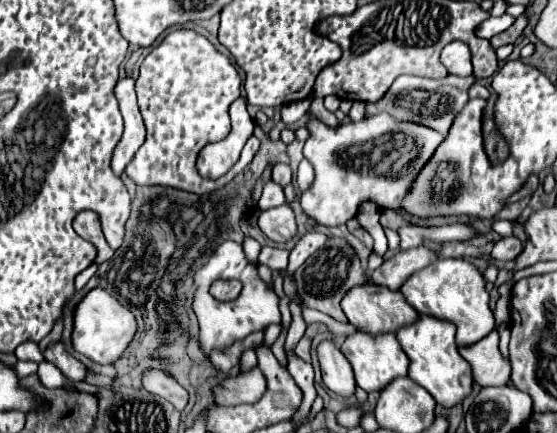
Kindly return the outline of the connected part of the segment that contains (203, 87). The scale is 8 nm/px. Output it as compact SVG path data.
M192 30L170 32L140 66L136 94L148 136L126 166L125 173L138 186L168 186L198 196L226 186L234 176L245 170L258 152L260 140L256 136L246 142L238 161L226 176L220 178L220 182L204 182L196 170L196 158L206 144L220 142L228 136L228 108L240 96L240 84L242 80L234 64L204 36Z

